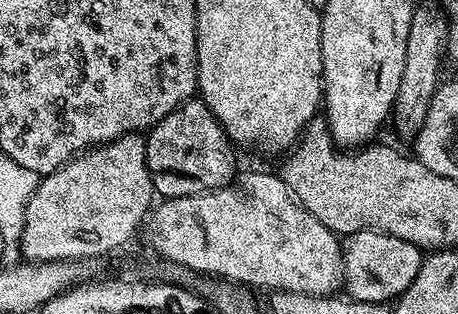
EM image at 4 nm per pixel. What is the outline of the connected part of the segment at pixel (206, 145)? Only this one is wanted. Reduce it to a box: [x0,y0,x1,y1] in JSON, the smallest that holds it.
[146,96,236,199]

